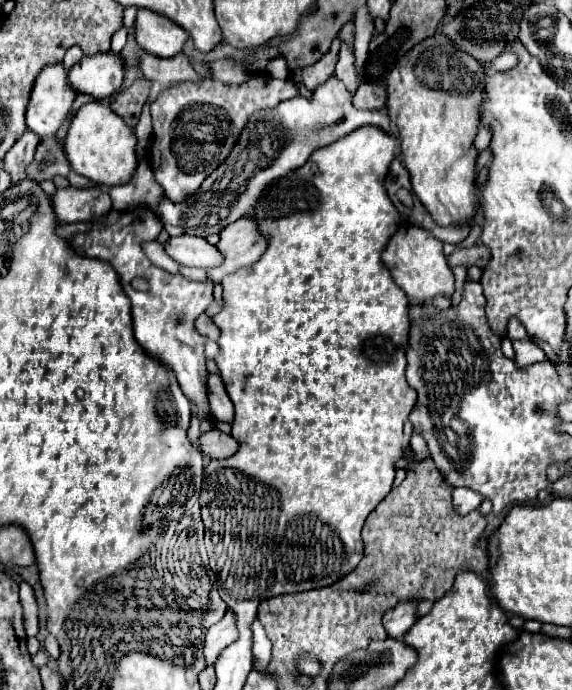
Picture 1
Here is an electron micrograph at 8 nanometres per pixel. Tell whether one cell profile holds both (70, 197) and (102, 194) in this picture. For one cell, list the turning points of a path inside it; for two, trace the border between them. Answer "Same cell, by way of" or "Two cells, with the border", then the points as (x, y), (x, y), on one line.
Same cell, by way of (86, 195)

